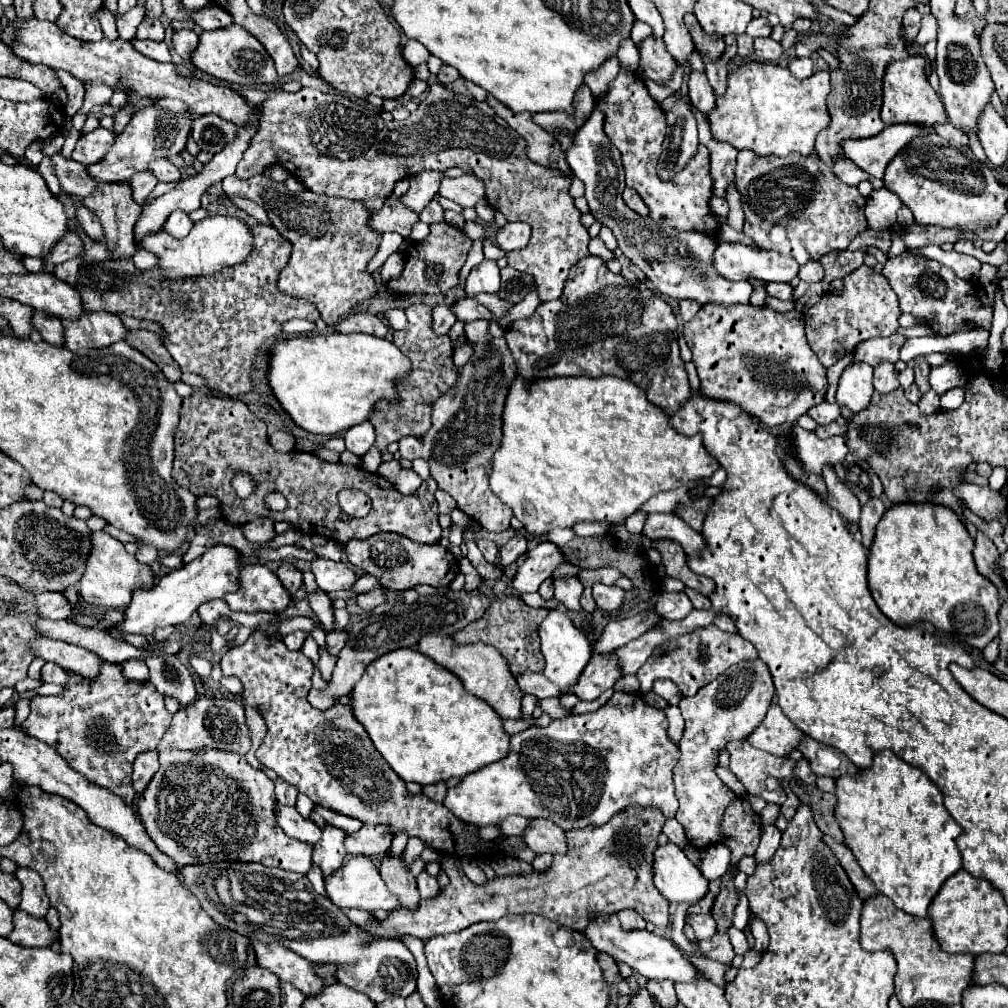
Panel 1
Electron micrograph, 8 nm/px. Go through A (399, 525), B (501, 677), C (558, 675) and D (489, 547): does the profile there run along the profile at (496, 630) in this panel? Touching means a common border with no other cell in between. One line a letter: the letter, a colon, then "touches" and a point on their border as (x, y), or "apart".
A: apart
B: touches (489, 645)
C: touches (539, 641)
D: apart

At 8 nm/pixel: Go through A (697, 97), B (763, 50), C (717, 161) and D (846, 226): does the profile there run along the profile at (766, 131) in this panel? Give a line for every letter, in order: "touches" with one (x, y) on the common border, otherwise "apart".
A: touches (714, 105)
B: touches (765, 62)
C: touches (715, 138)
D: touches (774, 155)

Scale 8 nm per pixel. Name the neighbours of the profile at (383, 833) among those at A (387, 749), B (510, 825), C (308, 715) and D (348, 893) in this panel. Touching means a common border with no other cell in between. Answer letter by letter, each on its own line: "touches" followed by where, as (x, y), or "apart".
A: apart
B: apart
C: touches (379, 825)
D: touches (359, 854)

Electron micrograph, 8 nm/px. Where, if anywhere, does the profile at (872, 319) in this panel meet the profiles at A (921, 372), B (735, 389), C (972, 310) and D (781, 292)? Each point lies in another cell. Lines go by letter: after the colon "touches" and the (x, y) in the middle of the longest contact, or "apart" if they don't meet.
A: apart
B: touches (810, 346)
C: touches (892, 289)
D: apart

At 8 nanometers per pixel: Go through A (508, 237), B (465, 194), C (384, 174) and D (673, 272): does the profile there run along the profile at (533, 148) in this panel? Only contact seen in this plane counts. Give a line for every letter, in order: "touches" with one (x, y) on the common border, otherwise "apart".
A: apart
B: apart
C: touches (525, 142)
D: touches (567, 163)

